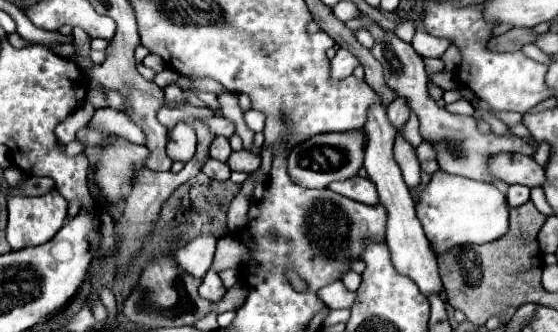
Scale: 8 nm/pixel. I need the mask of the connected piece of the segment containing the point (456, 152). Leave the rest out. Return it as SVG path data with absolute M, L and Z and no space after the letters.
M374 21L364 25L366 31L370 31L376 39L374 47L372 47L372 55L382 63L384 67L384 77L390 89L394 89L398 93L398 97L406 97L410 101L412 113L416 113L420 117L420 133L426 141L430 141L438 153L438 165L442 171L452 173L452 175L460 175L460 177L468 177L468 179L484 179L486 183L498 183L496 179L492 179L488 175L488 159L496 153L502 151L510 151L510 153L524 153L524 155L534 155L534 147L522 139L518 139L516 135L484 135L478 131L476 121L472 117L464 117L464 115L452 115L446 109L440 109L428 95L428 77L424 71L424 63L422 57L414 51L414 47L402 39L396 37L396 33L392 31L384 31L380 25L376 25Z

